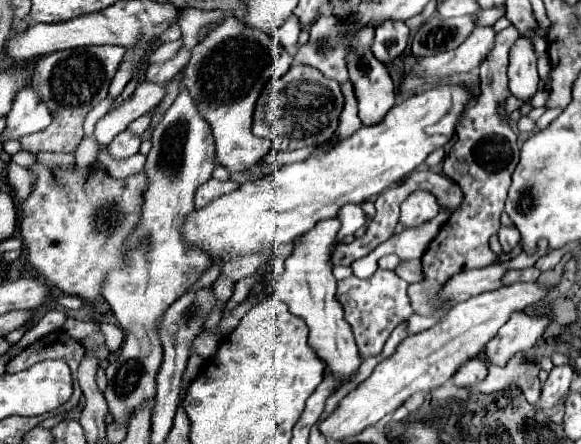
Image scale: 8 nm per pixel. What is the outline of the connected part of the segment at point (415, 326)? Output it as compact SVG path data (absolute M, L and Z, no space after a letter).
M414 313L407 320L407 324L408 324L407 330L410 335L413 335L423 330L431 328L438 321L439 319L436 316L425 317Z

